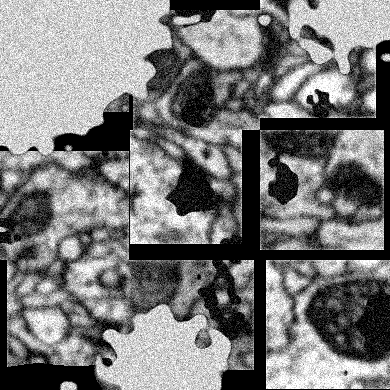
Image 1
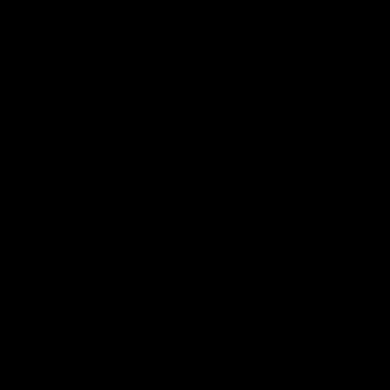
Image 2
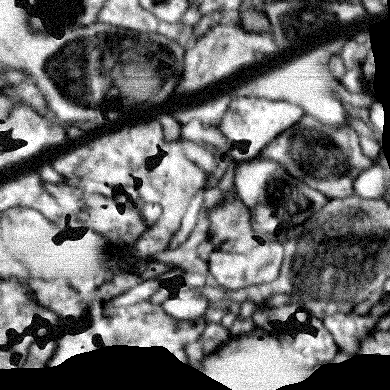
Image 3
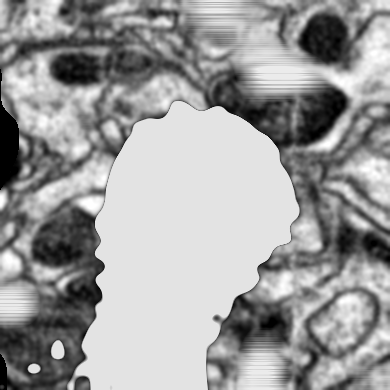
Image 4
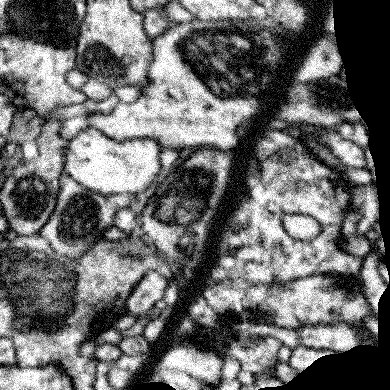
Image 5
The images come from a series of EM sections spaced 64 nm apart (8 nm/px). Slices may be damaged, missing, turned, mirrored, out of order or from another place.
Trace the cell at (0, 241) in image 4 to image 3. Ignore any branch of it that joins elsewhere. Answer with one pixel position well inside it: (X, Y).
(371, 148)

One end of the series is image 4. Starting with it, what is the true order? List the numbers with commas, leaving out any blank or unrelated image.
4, 3, 1, 5

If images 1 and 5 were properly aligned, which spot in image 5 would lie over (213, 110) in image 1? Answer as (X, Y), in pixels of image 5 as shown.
(101, 240)

